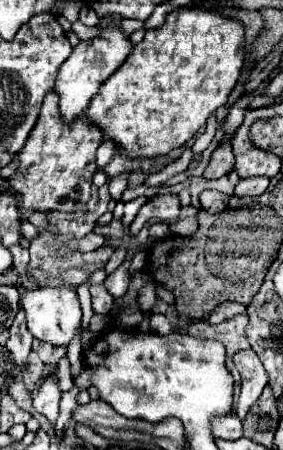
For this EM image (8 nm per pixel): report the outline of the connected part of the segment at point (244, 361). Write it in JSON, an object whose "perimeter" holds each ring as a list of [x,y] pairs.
{"perimeter":[[[251,348],[235,352],[233,364],[241,372],[241,398],[237,404],[237,416],[243,420],[247,408],[251,408],[251,404],[259,398],[261,390],[267,384],[267,370],[263,368],[259,356]]]}

